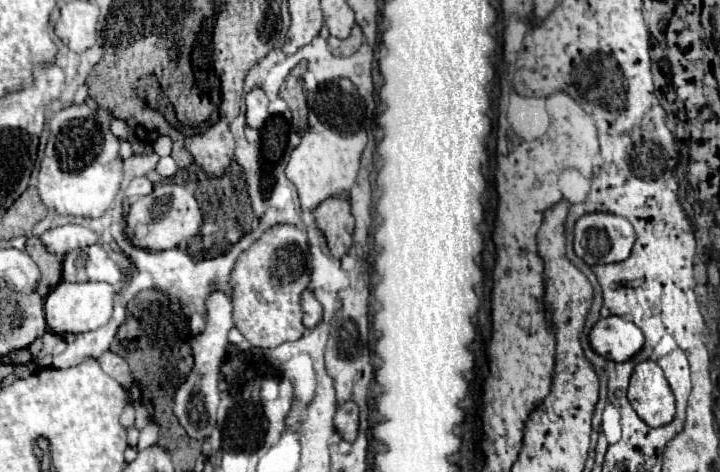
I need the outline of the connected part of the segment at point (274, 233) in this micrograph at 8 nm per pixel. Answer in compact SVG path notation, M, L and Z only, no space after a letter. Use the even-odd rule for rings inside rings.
M273 226L269 228L249 250L245 250L231 274L231 286L233 286L233 322L237 330L245 336L245 340L255 348L275 348L289 340L299 340L305 332L305 326L301 322L301 306L299 296L309 284L311 268L309 268L309 246L307 236L295 226Z

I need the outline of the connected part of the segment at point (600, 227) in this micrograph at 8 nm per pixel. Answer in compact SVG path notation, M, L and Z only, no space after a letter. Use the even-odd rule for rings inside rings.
M589 212L589 214L583 214L575 222L573 250L589 266L627 260L633 244L635 244L635 230L631 226L631 222L623 216L617 216L617 214L611 214L611 212Z

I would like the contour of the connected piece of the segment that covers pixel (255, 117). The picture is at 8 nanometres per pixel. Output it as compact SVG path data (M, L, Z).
M255 86L247 96L245 96L245 106L247 106L247 124L251 128L261 128L263 122L267 120L267 96L261 86Z

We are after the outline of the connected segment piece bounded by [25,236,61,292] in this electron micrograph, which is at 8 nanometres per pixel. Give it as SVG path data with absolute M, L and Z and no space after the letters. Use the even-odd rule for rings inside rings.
M37 236L27 238L25 252L29 252L33 262L41 270L41 280L37 282L37 292L39 290L51 290L53 286L57 286L61 282L61 260L55 254L47 252Z

